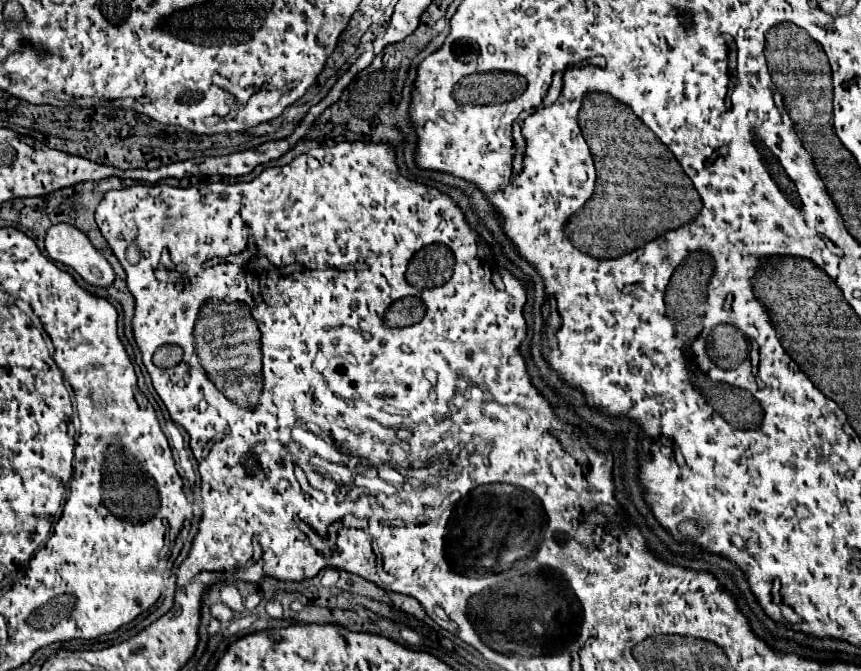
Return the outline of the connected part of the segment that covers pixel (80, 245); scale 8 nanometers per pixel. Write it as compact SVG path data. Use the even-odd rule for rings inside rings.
M56 223L46 233L46 251L54 261L72 267L86 283L108 287L114 271L104 255L90 243L86 233L68 223Z

